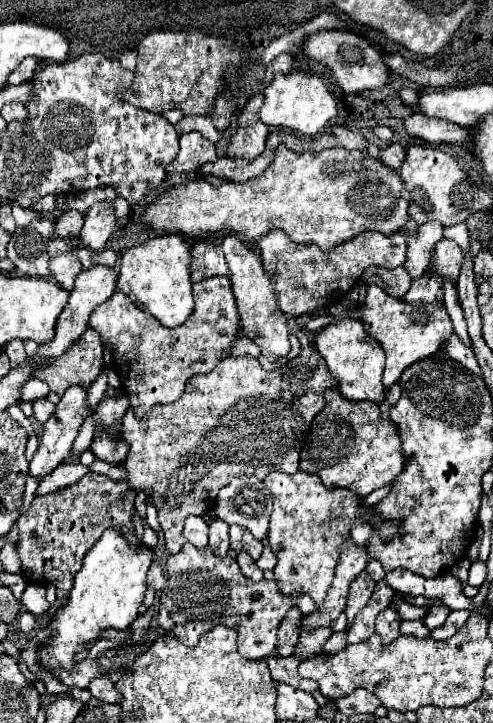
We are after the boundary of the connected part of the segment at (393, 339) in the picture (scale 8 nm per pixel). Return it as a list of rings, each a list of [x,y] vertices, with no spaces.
[[[369,285],[365,303],[361,305],[361,321],[365,323],[367,333],[377,339],[387,355],[387,365],[383,373],[383,385],[389,387],[391,383],[399,381],[401,373],[413,365],[413,361],[421,361],[433,353],[437,353],[443,343],[453,333],[453,323],[445,311],[443,303],[431,303],[427,309],[421,305],[411,305],[401,299],[393,299],[381,287]]]

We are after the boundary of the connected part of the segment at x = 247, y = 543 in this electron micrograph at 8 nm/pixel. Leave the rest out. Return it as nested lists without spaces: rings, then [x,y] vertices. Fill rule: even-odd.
[[[231,525],[229,529],[229,537],[231,537],[231,549],[239,551],[247,551],[255,561],[259,559],[261,551],[263,551],[263,543],[257,541],[245,527],[241,525]]]

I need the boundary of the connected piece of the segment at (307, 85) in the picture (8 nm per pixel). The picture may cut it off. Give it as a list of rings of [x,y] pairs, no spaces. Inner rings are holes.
[[[291,71],[287,75],[275,75],[271,85],[265,89],[265,103],[259,117],[271,127],[287,127],[301,135],[315,135],[337,115],[337,111],[339,103],[319,73]]]

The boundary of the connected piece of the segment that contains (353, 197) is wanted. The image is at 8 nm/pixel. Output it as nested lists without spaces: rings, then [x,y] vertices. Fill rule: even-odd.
[[[279,145],[275,161],[269,165],[269,169],[265,169],[261,177],[245,183],[225,181],[221,187],[211,187],[205,179],[193,179],[187,185],[177,185],[171,191],[157,197],[145,209],[143,223],[151,225],[153,229],[163,229],[169,233],[179,231],[189,237],[201,237],[203,233],[211,231],[237,231],[247,239],[259,239],[269,229],[283,229],[295,243],[315,243],[321,251],[329,251],[333,249],[333,245],[345,243],[351,237],[365,231],[381,231],[387,237],[401,231],[409,221],[409,203],[401,197],[401,189],[403,181],[399,171],[383,165],[369,153],[335,147],[325,149],[321,153],[305,151],[297,155],[285,145]]]

